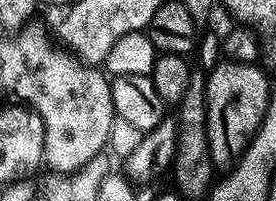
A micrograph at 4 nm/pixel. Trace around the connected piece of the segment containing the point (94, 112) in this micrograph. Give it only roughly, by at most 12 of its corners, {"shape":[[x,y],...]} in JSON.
{"shape":[[37,40],[44,163],[73,172],[106,151],[110,81]]}

